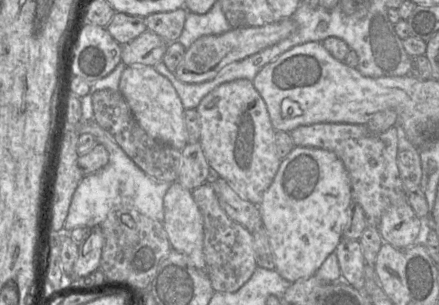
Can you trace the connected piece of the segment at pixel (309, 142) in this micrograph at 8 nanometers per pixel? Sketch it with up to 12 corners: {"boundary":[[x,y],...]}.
{"boundary":[[317,123],[295,146],[335,153],[352,201],[377,227],[408,203],[397,165],[399,126]]}

